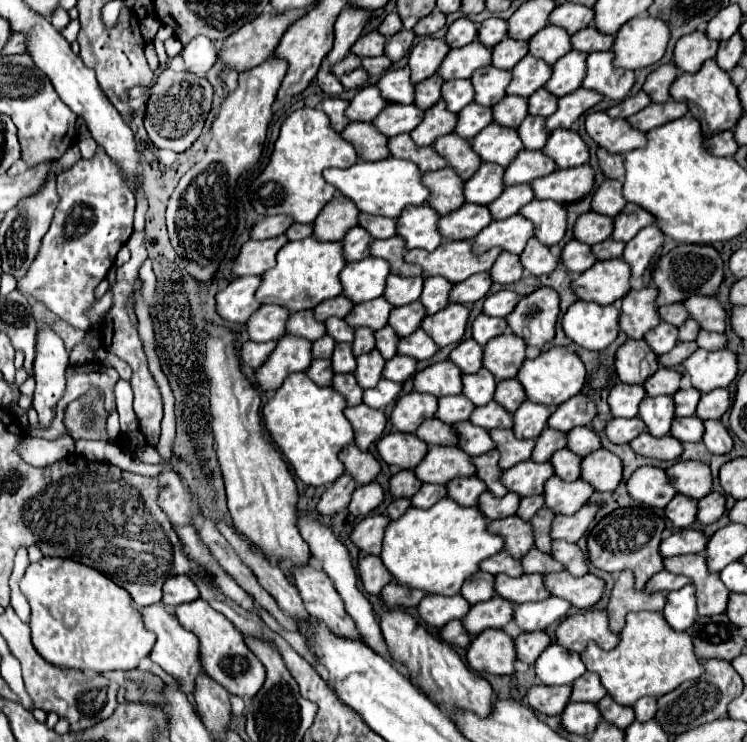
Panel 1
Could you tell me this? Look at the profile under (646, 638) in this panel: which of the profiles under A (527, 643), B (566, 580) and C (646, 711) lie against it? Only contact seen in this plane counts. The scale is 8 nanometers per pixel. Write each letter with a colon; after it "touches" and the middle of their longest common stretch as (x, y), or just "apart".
A: apart
B: apart
C: touches (645, 696)

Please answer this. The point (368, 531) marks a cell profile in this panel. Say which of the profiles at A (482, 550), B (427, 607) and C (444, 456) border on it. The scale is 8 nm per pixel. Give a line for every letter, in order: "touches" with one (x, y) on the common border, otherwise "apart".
A: touches (383, 537)
B: apart
C: apart

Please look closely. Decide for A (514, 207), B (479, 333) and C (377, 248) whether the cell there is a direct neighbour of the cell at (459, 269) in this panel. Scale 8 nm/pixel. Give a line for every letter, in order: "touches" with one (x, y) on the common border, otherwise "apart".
A: apart
B: apart
C: touches (414, 263)

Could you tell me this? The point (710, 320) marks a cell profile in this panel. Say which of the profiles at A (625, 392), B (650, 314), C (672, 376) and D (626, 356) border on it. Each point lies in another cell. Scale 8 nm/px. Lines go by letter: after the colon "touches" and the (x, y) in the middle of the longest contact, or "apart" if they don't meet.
A: apart
B: apart
C: apart
D: apart

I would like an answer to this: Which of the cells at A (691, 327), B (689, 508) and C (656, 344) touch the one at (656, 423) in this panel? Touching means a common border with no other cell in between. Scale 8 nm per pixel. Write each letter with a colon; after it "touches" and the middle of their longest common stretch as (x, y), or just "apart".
A: apart
B: apart
C: apart

